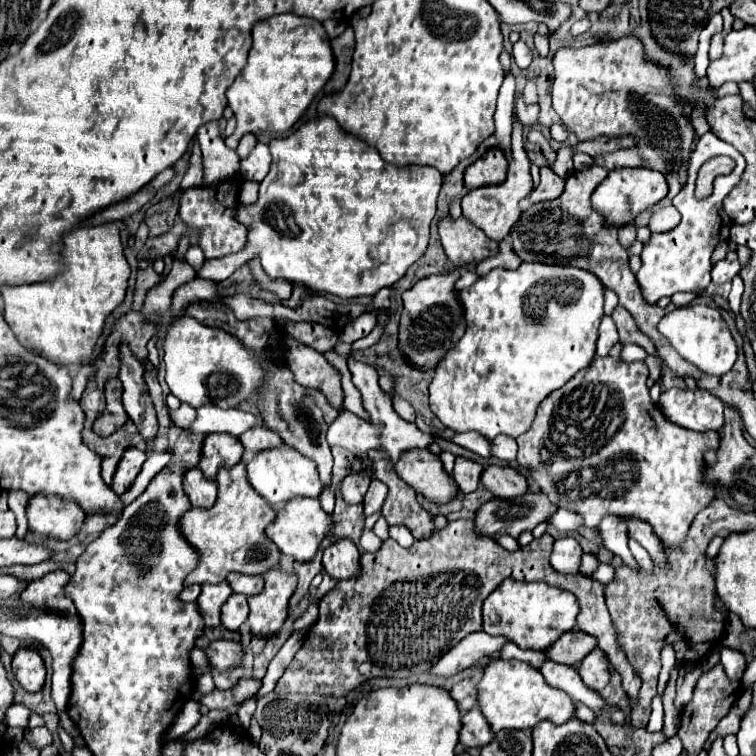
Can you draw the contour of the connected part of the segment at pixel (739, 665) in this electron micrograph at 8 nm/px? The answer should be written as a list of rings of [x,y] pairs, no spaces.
[[[719,646],[719,654],[721,654],[721,664],[723,664],[723,670],[727,674],[729,680],[741,680],[749,660],[745,654],[737,652],[737,650],[729,650],[729,648],[721,648]]]

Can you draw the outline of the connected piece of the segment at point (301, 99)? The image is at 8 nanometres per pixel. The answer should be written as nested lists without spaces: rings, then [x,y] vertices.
[[[297,14],[271,16],[269,20],[253,24],[251,38],[253,44],[247,66],[227,90],[229,108],[235,114],[237,125],[235,132],[224,142],[234,150],[243,134],[263,130],[287,132],[307,110],[315,94],[325,86],[335,70],[329,38],[317,20],[301,18]]]

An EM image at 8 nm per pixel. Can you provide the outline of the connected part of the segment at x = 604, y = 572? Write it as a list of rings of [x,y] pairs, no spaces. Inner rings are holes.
[[[599,564],[599,566],[595,568],[595,572],[591,574],[591,578],[597,578],[597,582],[603,582],[603,584],[607,585],[613,580],[613,574],[615,574],[613,566],[609,566],[609,564]]]

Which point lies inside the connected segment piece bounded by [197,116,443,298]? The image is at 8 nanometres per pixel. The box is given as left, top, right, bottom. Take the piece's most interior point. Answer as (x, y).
(336, 218)

